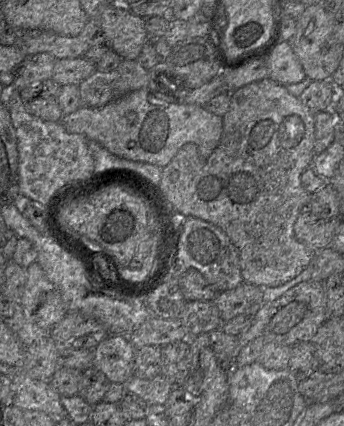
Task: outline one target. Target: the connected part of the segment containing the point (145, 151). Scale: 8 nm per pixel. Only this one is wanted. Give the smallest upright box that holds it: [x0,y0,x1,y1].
[60,88,223,167]

